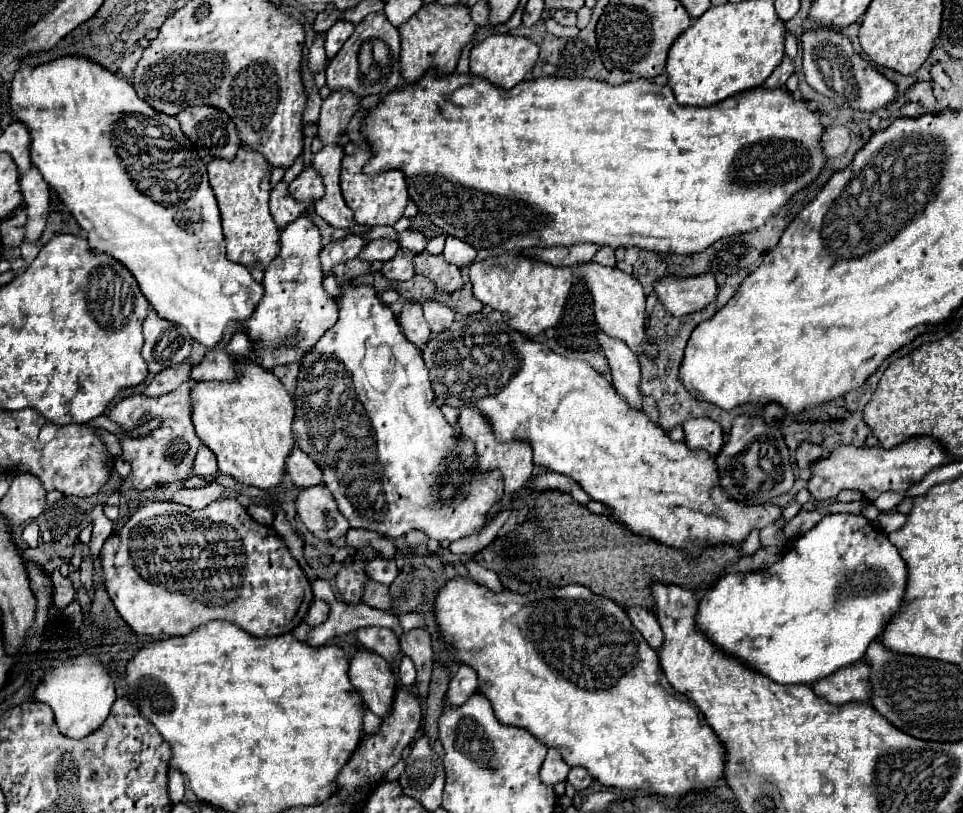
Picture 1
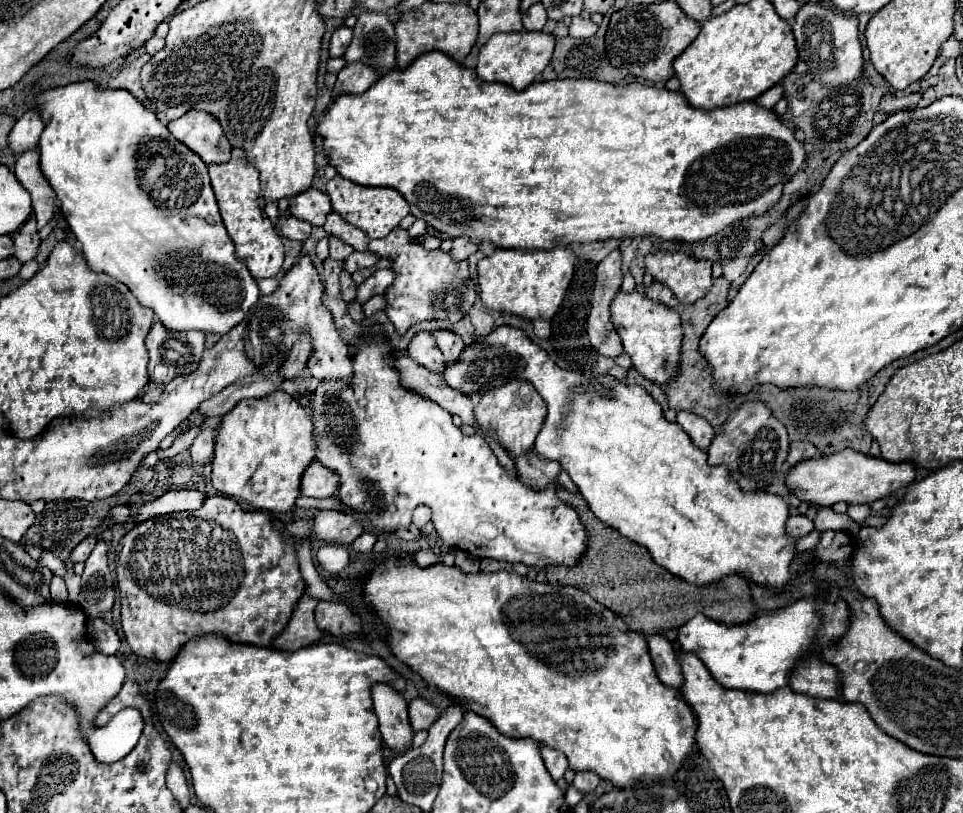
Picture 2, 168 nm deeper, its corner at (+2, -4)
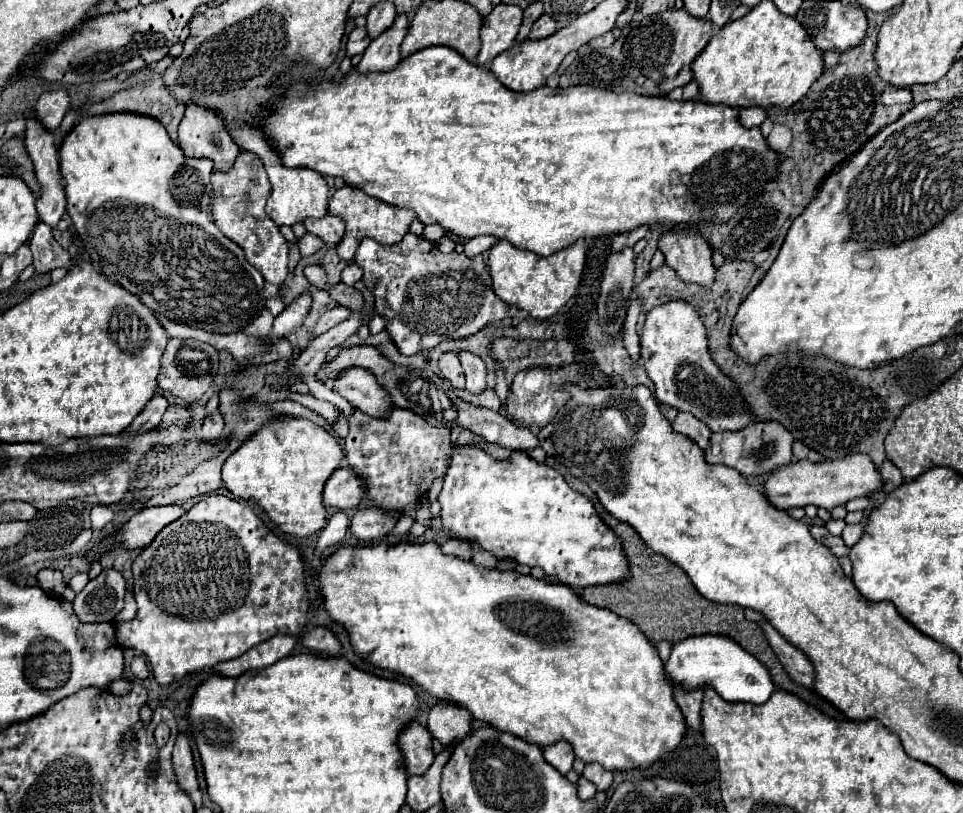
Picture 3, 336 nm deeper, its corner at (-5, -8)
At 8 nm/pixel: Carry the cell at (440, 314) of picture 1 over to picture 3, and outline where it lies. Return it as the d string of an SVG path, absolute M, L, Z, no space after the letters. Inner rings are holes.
M457 352L459 360L461 360L461 366L463 366L463 372L465 372L465 388L469 392L481 392L485 390L485 364L479 356L475 356L473 352Z

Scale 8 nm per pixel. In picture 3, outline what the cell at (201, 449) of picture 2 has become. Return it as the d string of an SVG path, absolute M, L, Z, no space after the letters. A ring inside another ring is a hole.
M215 412L205 418L203 422L203 442L217 442L223 432L223 416L221 412Z

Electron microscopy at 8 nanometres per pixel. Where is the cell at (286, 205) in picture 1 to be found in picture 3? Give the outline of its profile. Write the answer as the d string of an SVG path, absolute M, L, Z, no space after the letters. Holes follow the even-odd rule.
M309 232L305 236L301 236L297 242L299 242L299 250L303 256L311 256L317 250L321 250L321 246L323 246L323 240L319 240L317 236L311 236Z

